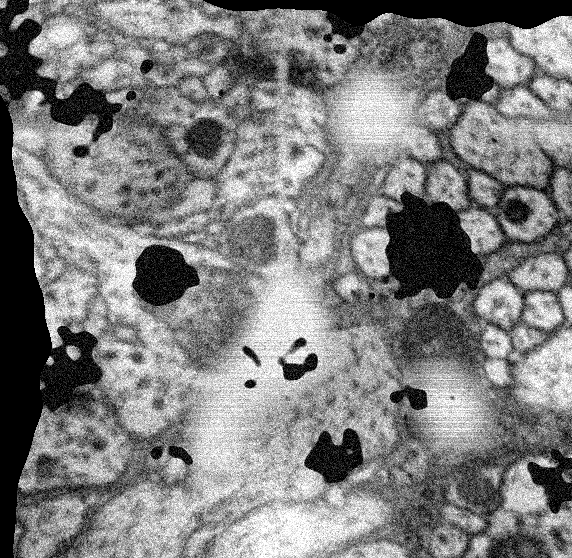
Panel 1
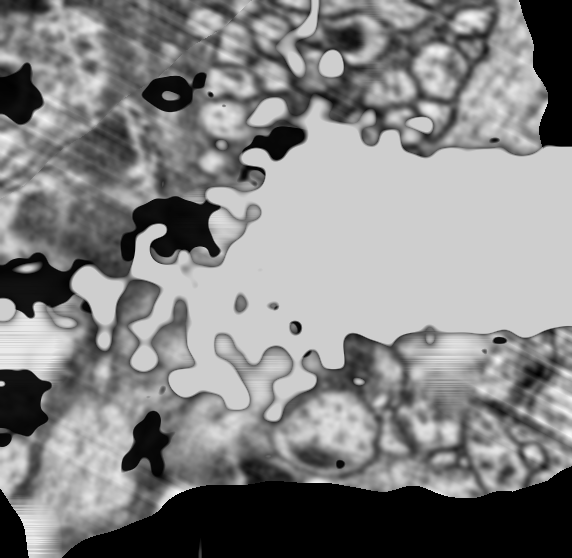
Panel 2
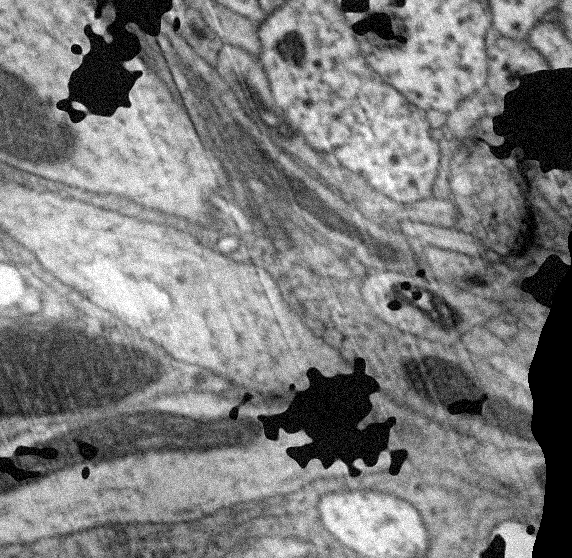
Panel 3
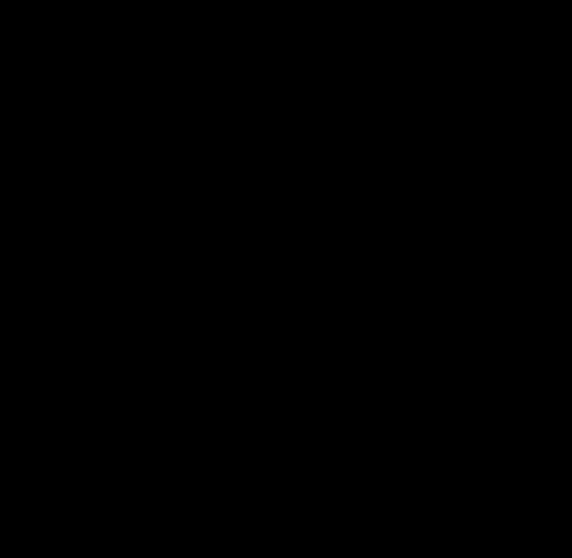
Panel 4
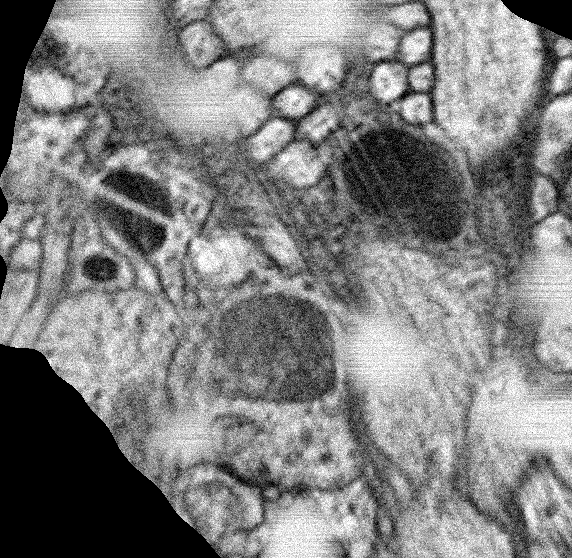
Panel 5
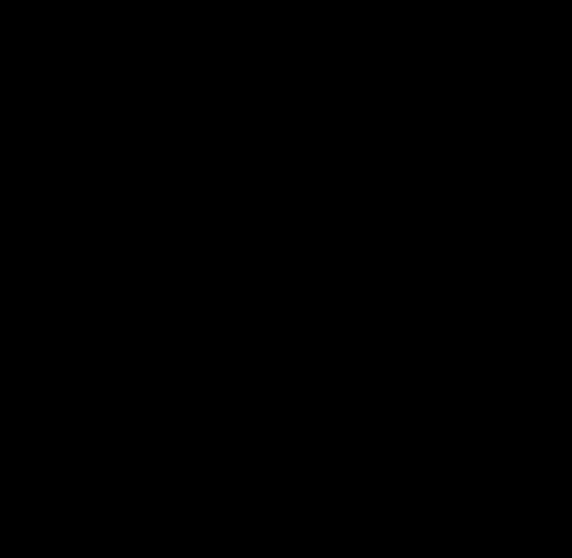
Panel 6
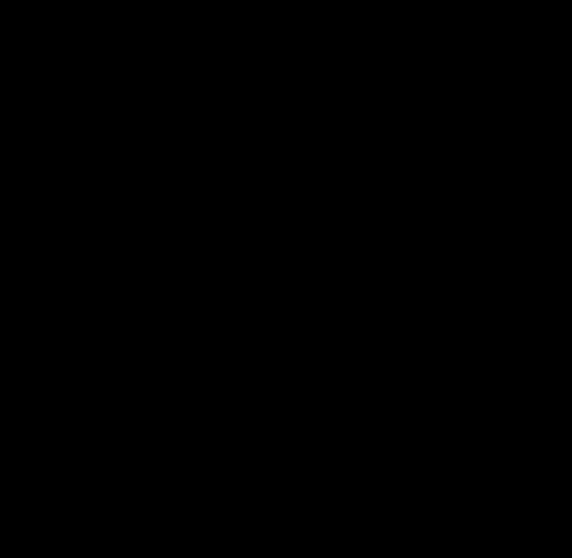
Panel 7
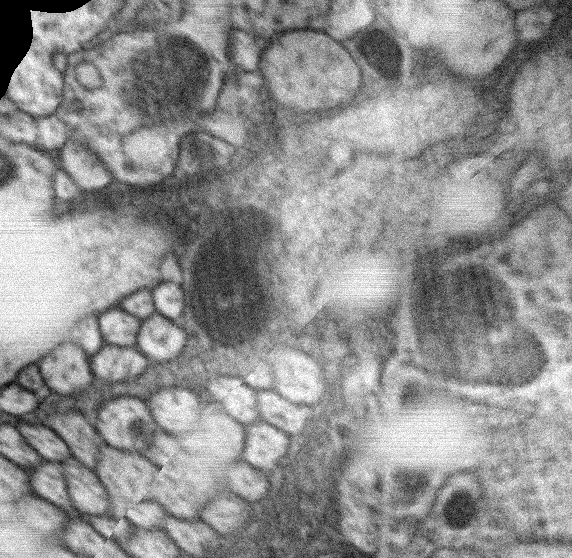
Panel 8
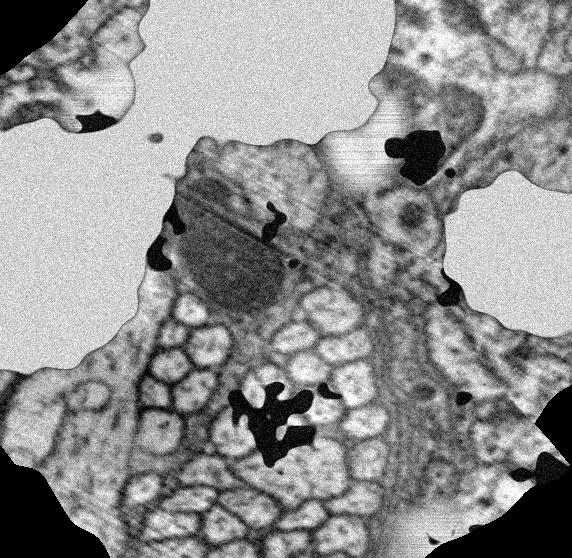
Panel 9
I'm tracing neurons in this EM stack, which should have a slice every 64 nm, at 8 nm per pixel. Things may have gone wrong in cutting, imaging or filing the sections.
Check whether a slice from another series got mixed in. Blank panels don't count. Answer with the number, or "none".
3

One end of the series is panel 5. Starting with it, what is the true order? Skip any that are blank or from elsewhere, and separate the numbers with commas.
5, 9, 8, 1, 2

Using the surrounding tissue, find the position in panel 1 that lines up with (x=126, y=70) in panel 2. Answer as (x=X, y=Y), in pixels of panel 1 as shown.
(x=328, y=162)

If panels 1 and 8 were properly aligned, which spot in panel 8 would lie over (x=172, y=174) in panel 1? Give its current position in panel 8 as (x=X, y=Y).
(x=499, y=474)

